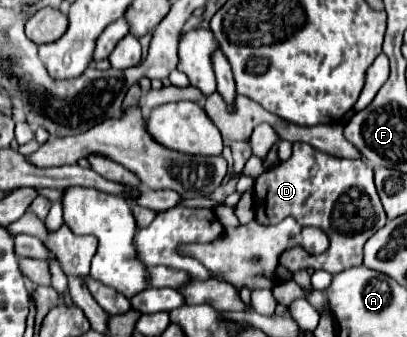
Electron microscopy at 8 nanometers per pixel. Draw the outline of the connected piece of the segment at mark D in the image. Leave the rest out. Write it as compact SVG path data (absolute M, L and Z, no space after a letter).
M293 143L293 155L265 171L255 181L255 221L277 225L291 215L301 227L313 225L327 233L331 247L321 255L309 255L303 247L287 249L279 263L291 273L301 269L323 269L331 275L363 263L363 243L387 223L381 199L373 183L373 169L365 161L341 159L315 151L307 143Z

